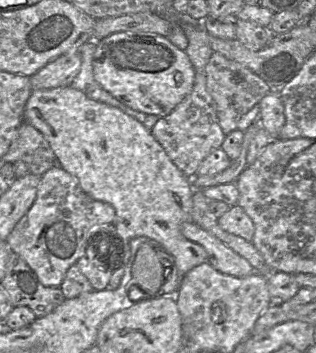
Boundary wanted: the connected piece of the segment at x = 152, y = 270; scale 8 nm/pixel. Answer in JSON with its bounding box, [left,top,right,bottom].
[130,245,164,293]

